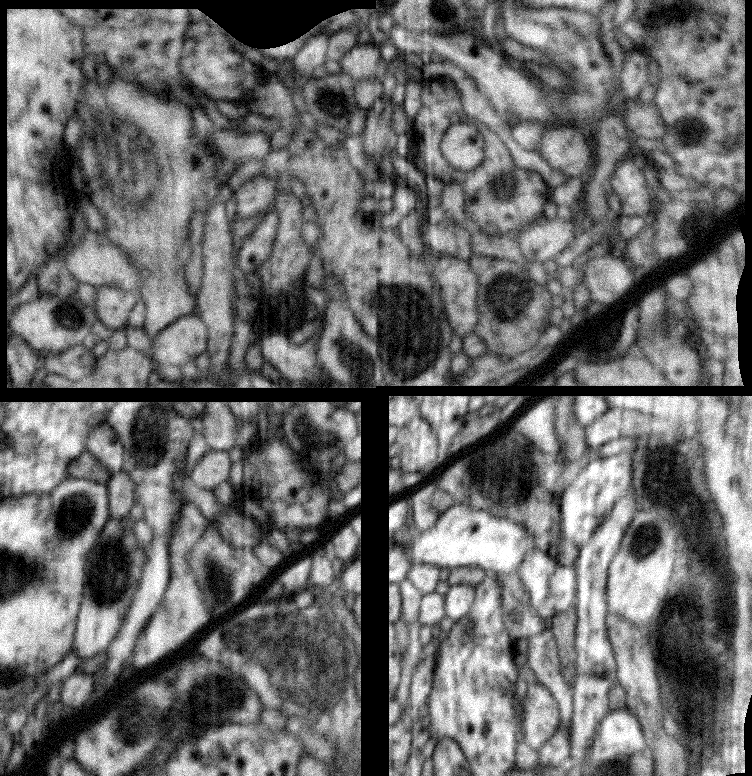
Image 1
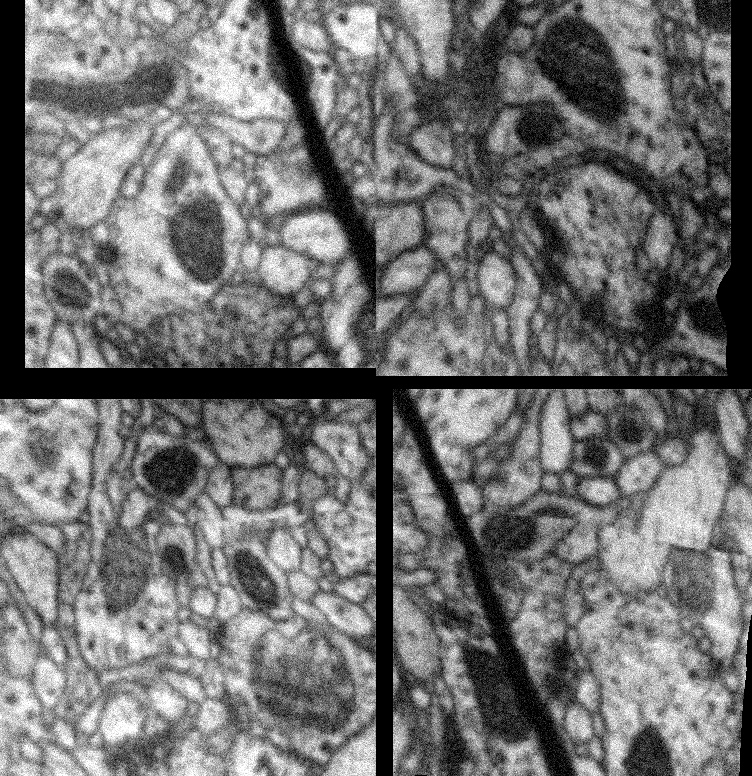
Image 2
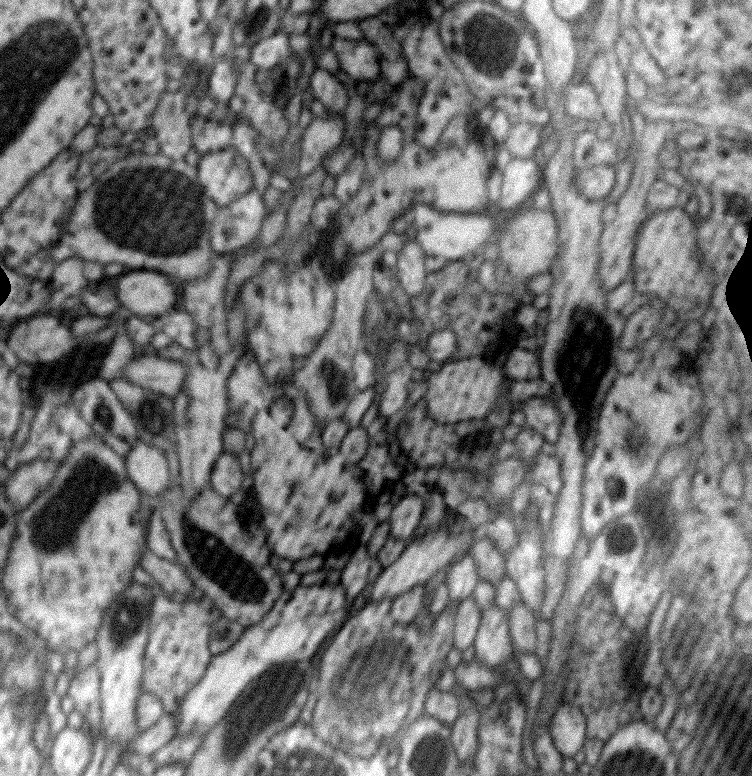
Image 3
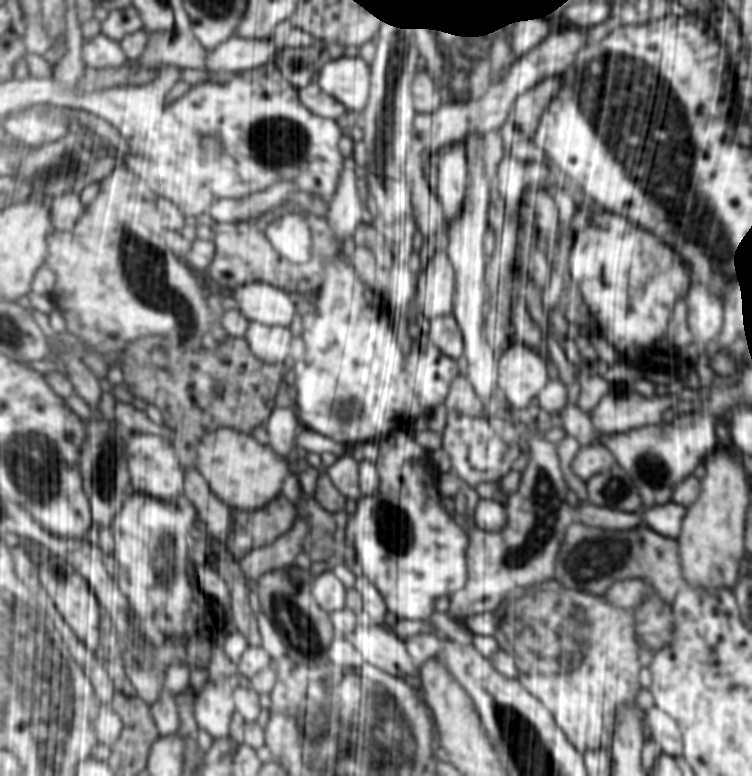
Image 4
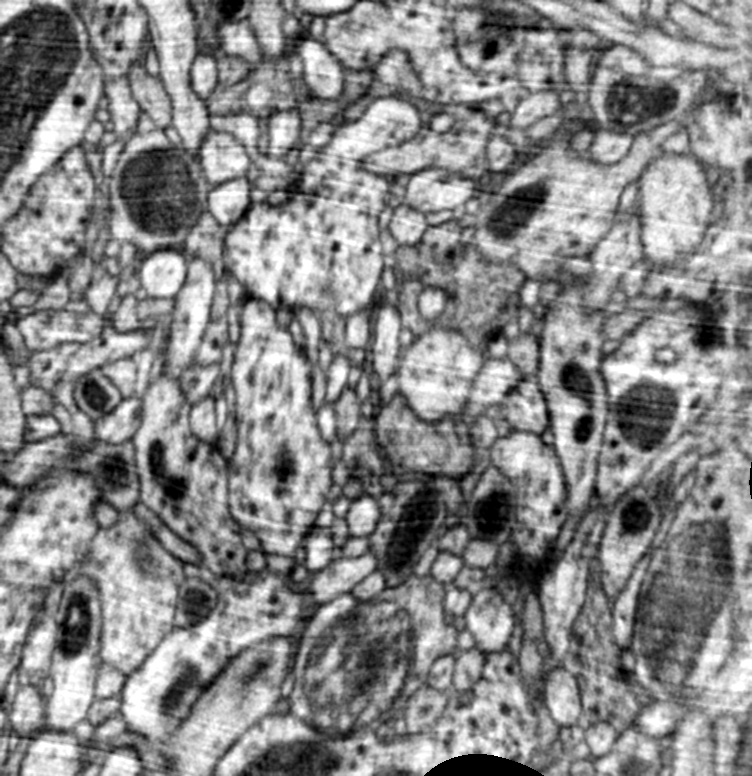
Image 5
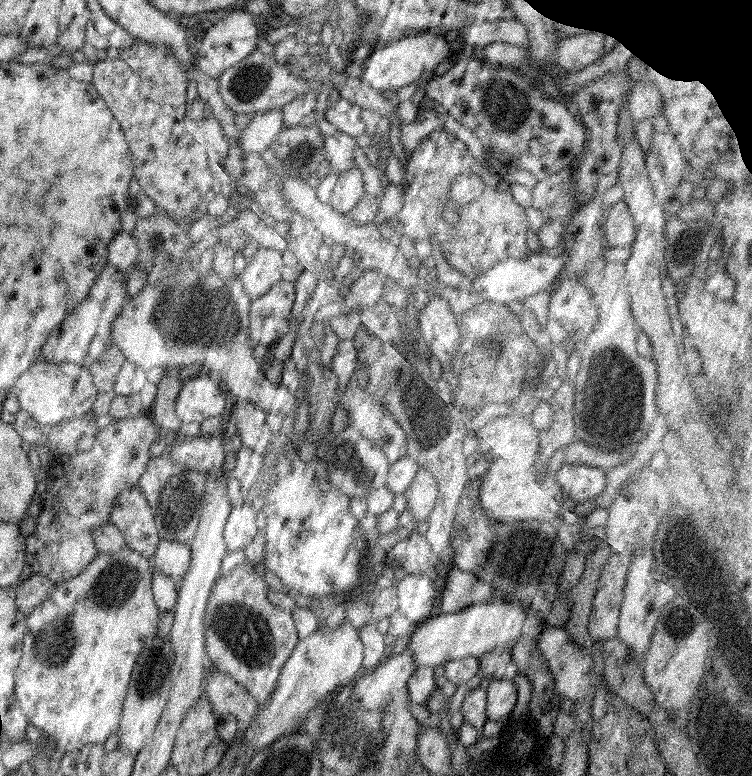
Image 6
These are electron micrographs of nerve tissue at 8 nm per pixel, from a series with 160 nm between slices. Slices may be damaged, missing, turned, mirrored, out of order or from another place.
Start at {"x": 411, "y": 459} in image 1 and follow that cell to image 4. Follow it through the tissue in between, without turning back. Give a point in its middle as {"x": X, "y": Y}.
{"x": 281, "y": 427}

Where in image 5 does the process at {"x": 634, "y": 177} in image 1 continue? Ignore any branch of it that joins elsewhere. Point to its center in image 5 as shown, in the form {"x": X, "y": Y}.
{"x": 609, "y": 148}

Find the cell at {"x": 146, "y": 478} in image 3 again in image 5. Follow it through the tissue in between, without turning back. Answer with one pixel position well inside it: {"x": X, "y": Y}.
{"x": 121, "y": 425}

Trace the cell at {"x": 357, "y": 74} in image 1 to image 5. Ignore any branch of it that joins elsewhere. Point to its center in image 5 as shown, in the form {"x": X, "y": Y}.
{"x": 414, "y": 21}

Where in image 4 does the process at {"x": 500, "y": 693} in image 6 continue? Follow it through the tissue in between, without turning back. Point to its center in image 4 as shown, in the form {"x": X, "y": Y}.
{"x": 217, "y": 702}

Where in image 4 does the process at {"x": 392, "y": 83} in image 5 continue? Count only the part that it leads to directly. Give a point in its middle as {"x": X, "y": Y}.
{"x": 234, "y": 210}

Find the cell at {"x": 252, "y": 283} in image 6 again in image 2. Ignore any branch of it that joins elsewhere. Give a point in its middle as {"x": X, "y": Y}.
{"x": 390, "y": 228}

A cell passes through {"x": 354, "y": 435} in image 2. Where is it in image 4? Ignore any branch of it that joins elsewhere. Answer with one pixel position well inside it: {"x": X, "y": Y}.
{"x": 342, "y": 473}

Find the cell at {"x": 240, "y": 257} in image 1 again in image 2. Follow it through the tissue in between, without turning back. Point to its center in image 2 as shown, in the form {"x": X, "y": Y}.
{"x": 408, "y": 269}

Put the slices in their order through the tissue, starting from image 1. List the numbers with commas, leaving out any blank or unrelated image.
1, 6, 3, 5, 4, 2

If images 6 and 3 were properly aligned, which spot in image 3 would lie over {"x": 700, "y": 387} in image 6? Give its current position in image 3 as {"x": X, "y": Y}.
{"x": 673, "y": 332}

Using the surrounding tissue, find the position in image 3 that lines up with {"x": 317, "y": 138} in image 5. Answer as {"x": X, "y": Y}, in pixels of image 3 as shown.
{"x": 330, "y": 176}

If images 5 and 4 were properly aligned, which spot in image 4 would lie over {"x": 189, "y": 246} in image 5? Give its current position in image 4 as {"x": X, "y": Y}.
{"x": 494, "y": 361}

